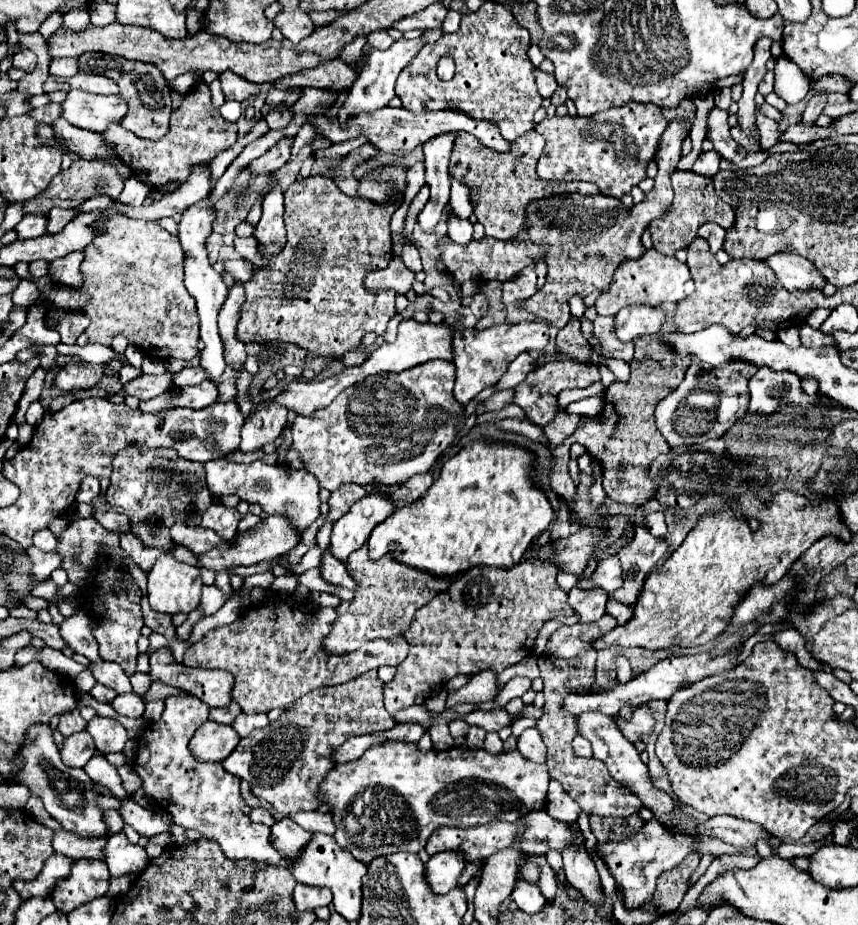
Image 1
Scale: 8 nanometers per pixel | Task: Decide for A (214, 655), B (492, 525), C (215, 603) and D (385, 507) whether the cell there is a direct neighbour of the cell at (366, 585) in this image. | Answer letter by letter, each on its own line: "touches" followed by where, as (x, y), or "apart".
A: touches (330, 632)
B: touches (405, 564)
C: apart
D: touches (352, 552)

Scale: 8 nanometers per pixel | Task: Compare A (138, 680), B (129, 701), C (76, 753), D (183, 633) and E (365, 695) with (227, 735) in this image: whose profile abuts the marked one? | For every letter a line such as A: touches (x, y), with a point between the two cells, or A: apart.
A: apart
B: apart
C: apart
D: apart
E: touches (232, 750)

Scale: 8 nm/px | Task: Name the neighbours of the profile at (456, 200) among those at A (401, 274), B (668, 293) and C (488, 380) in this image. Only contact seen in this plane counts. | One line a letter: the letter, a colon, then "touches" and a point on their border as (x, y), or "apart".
A: apart
B: apart
C: apart

